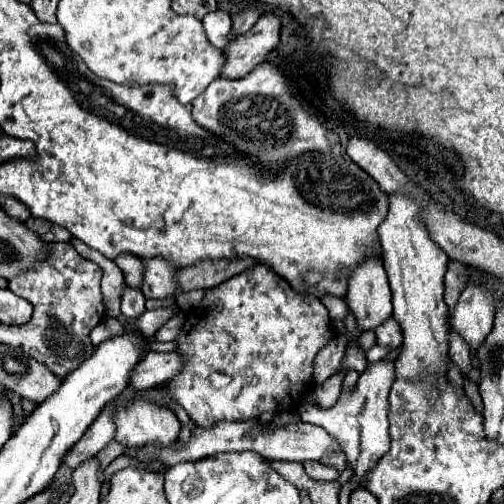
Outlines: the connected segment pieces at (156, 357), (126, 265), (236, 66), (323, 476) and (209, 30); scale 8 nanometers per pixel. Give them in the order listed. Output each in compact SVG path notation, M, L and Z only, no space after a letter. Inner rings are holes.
M148 351L140 359L138 367L134 367L134 371L130 373L130 385L136 391L158 387L170 381L180 367L182 367L182 355L178 355L176 351L172 353Z
M122 253L118 259L114 259L114 263L122 269L126 285L140 289L142 287L142 275L144 275L144 263L130 253Z
M266 13L258 19L258 23L244 35L236 37L222 51L226 55L226 63L222 67L220 77L240 79L246 77L256 65L260 65L268 51L272 51L280 41L280 19L272 13Z
M308 461L308 463L304 463L304 467L306 467L306 473L316 481L334 481L334 479L340 477L340 471L326 467L318 461Z
M226 11L208 13L202 19L202 25L204 25L206 39L218 49L222 49L226 43L230 43L234 39L232 37L232 21L230 21L230 15Z

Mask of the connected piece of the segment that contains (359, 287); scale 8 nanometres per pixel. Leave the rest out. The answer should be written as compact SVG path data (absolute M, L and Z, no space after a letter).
M370 255L352 271L346 303L356 317L358 331L376 329L392 317L392 293L382 259Z

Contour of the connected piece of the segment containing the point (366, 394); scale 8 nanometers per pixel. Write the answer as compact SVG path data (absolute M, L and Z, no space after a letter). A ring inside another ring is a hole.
M376 361L370 363L368 369L360 375L358 383L348 391L342 391L340 399L330 409L320 409L316 405L304 403L300 407L300 417L304 423L314 423L324 427L330 435L334 435L346 453L346 463L354 471L352 479L358 487L364 487L368 475L376 461L386 455L390 449L390 435L388 435L388 393L394 383L394 363L390 361Z

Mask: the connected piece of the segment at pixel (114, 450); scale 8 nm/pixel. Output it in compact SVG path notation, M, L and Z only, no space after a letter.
M113 440L97 454L97 458L99 458L100 461L99 481L101 482L101 484L105 479L104 470L113 460L124 454L127 449L127 447L122 446L121 444Z

